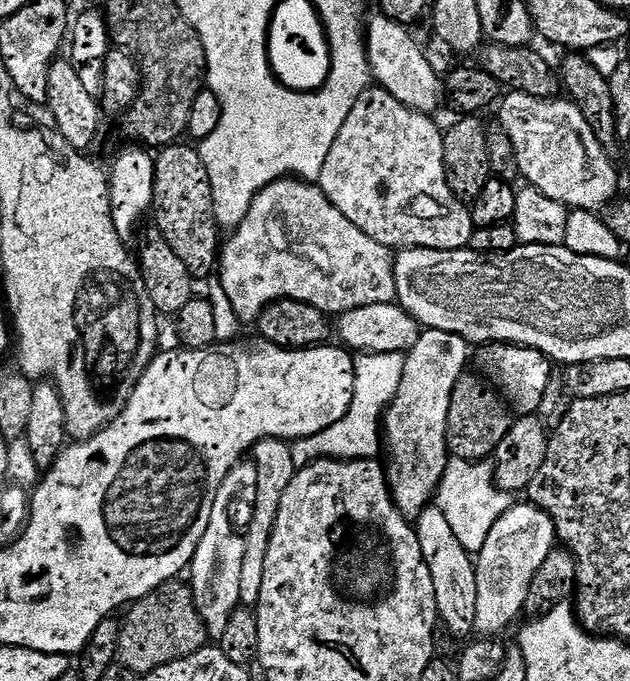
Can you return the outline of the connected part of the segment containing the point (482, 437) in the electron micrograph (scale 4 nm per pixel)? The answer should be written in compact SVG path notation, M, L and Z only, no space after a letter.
M466 370L455 384L451 398L450 418L447 420L449 453L466 461L485 461L511 430L514 414L499 391L483 376Z

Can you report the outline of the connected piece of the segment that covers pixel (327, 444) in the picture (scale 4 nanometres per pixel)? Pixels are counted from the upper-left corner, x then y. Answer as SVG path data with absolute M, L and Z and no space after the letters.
M372 352L361 355L356 360L356 385L352 405L348 407L346 414L348 420L342 417L334 422L334 426L326 426L326 430L302 438L304 444L295 441L292 453L296 465L303 466L314 460L371 460L379 457L382 452L382 421L394 394L398 394L398 386L406 370L404 357L403 352Z

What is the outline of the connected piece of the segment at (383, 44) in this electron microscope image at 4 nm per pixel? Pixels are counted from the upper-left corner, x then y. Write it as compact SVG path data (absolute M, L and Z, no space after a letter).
M377 14L366 26L365 44L368 47L368 63L372 68L373 79L383 91L398 98L417 112L435 113L446 88L433 61L426 58L419 44L412 38L405 25L397 23L391 17Z

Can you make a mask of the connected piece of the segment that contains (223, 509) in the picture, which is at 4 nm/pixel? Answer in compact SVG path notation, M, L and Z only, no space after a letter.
M251 462L236 464L230 470L230 474L226 474L226 482L222 482L222 486L218 490L218 498L214 502L214 510L210 514L210 526L206 526L206 534L202 534L202 542L190 565L190 573L192 572L190 587L198 606L198 612L202 614L209 637L212 638L223 637L232 616L237 613L242 604L242 558L246 554L246 546L243 535L239 531L236 533L236 528L232 525L232 508L237 503L237 500L232 497L232 492L235 492L239 498L243 497L246 492L251 493L255 489L257 482L258 470L256 465Z

